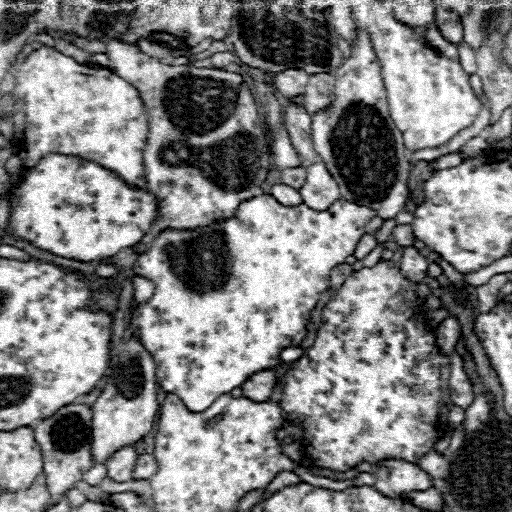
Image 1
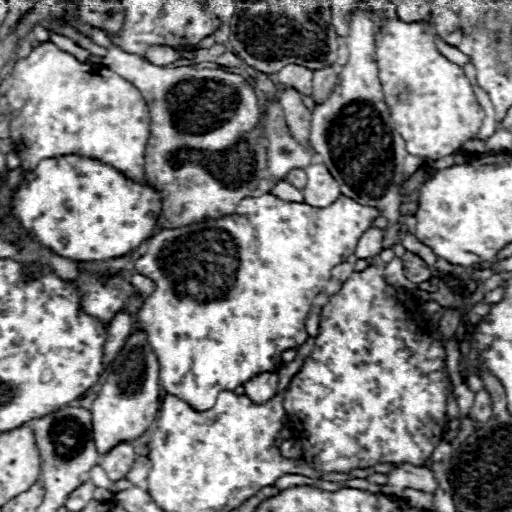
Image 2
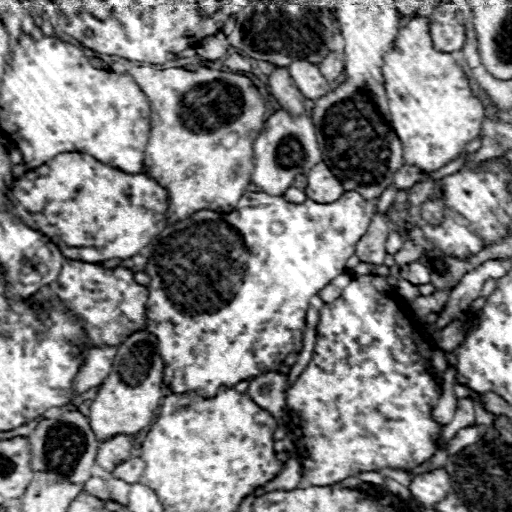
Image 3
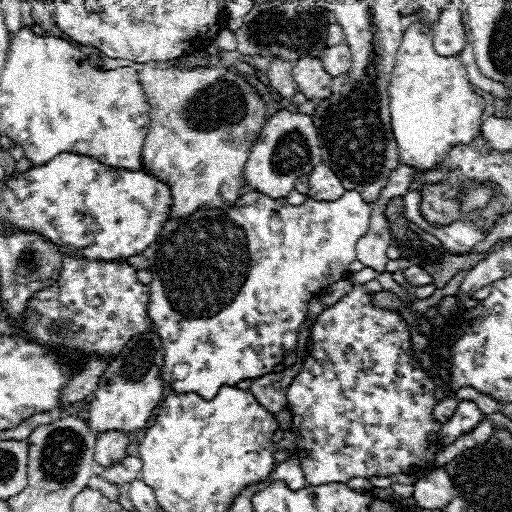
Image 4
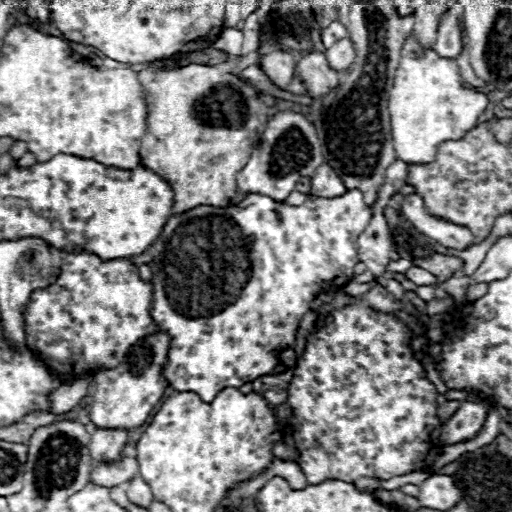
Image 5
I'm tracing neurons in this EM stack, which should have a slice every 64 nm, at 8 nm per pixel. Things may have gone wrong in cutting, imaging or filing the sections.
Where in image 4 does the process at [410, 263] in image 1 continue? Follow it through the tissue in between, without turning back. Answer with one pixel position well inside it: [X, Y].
[415, 275]

